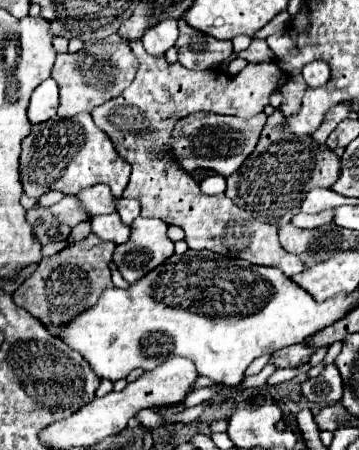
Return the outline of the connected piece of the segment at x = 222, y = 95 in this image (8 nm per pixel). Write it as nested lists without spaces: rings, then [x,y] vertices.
[[[129,42],[139,60],[135,80],[117,98],[93,108],[91,116],[113,142],[117,154],[131,164],[131,180],[123,198],[135,198],[141,204],[141,216],[159,218],[167,224],[185,230],[185,242],[193,250],[213,250],[223,256],[235,256],[259,266],[275,266],[285,276],[295,276],[305,270],[303,262],[279,246],[277,226],[255,220],[247,210],[233,204],[225,194],[205,196],[189,174],[185,174],[169,158],[161,158],[161,150],[169,150],[173,122],[205,110],[220,115],[253,118],[269,104],[269,94],[287,82],[287,74],[275,62],[247,64],[237,76],[227,76],[219,70],[189,70],[179,62],[169,64],[165,56],[153,58],[143,50],[143,42]]]

